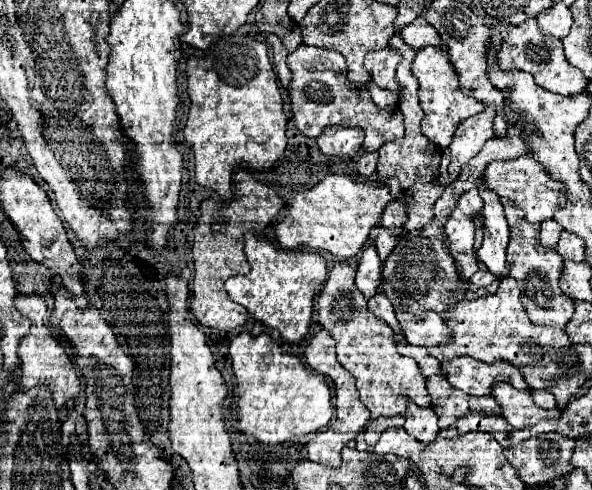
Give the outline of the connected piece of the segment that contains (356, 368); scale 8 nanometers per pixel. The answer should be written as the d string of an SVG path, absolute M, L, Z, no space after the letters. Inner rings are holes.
M338 262L332 266L328 280L324 282L318 294L318 324L328 330L328 334L336 340L336 356L338 362L356 378L356 388L360 392L360 400L370 410L370 420L358 432L356 448L366 450L366 442L362 434L366 428L380 416L396 416L404 414L408 402L416 402L418 406L430 406L430 398L426 392L426 378L420 374L420 368L412 358L400 356L396 344L392 342L392 328L386 322L380 322L376 314L372 314L366 306L364 294L354 284L356 268L348 262Z

